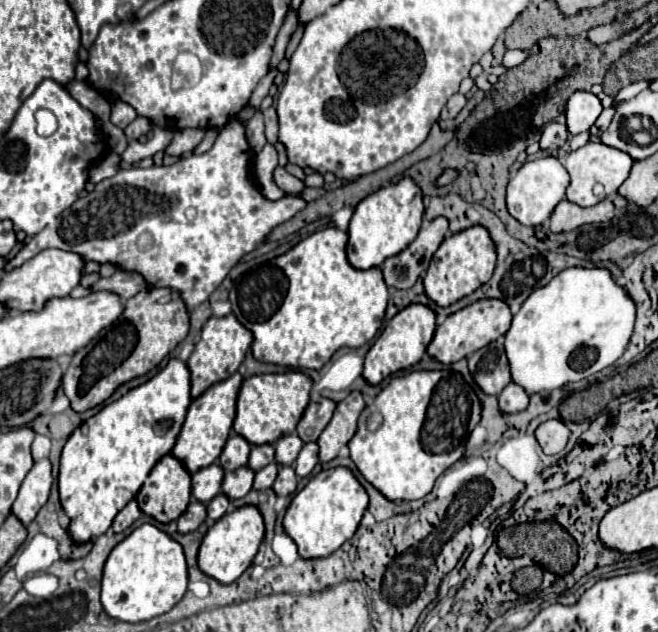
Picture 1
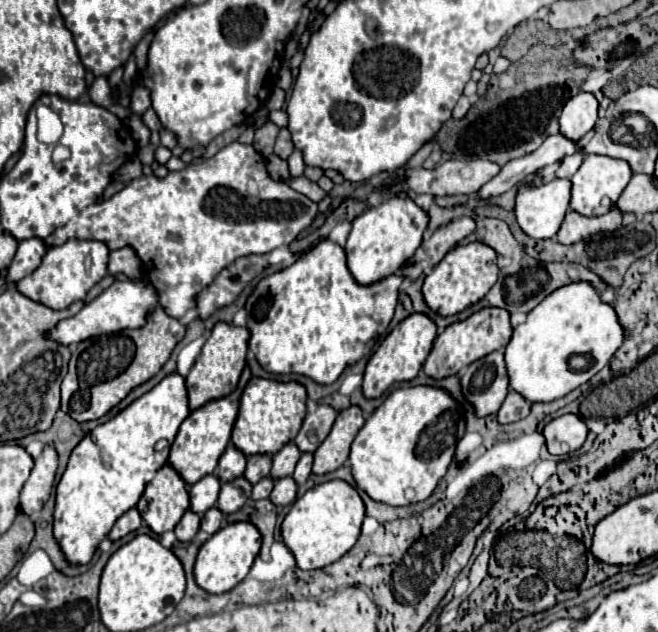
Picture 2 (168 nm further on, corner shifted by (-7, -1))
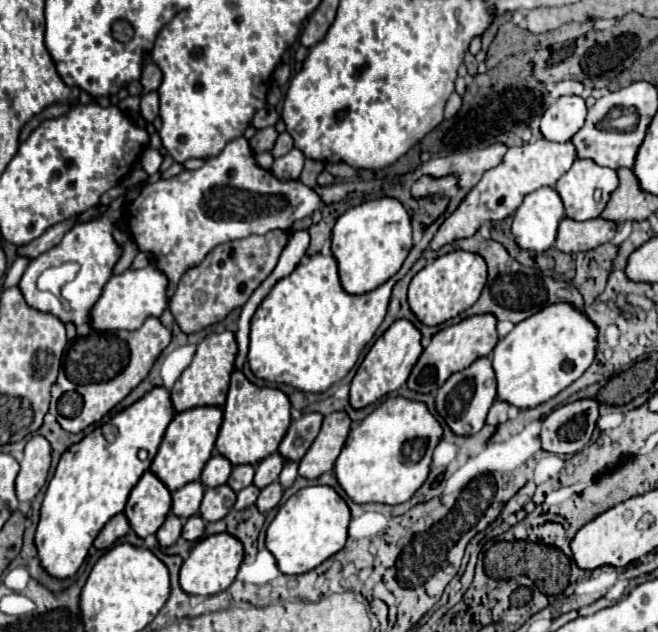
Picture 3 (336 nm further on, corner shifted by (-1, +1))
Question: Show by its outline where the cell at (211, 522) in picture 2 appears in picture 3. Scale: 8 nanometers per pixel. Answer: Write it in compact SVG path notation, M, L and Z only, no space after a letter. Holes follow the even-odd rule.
M190 516L190 518L184 522L182 538L194 542L194 540L198 540L202 534L204 534L204 520L202 520L200 516Z

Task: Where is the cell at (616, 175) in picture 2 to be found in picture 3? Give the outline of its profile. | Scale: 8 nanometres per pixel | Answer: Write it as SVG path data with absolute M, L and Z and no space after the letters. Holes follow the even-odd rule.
M576 160L572 168L556 182L566 216L572 220L592 220L604 210L610 194L618 186L618 176L612 168L602 168L594 160ZM600 190L602 198L596 202L594 192Z

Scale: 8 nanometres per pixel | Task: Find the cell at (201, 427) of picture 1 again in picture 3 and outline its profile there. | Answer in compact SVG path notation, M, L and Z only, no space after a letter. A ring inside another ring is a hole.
M198 406L176 414L166 428L162 444L158 446L158 454L152 460L150 472L156 474L170 492L182 488L188 482L198 480L204 464L212 456L220 424L222 424L222 410L218 406Z

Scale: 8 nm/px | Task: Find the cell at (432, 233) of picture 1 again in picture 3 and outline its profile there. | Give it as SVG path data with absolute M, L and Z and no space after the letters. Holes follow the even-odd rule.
M540 138L536 142L528 142L518 148L508 148L506 156L502 158L502 164L486 170L482 180L474 188L468 190L468 194L462 198L458 208L450 216L446 216L446 220L440 224L438 232L434 234L430 248L438 250L444 244L450 244L454 240L470 238L478 232L478 228L484 222L498 222L498 220L512 216L526 194L530 194L542 186L552 188L558 182L558 178L570 170L574 160L576 160L576 150L574 150L572 142L556 144L556 142Z

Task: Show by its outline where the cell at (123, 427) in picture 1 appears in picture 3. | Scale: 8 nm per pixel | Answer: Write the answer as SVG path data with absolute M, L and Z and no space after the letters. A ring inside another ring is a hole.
M154 388L62 454L46 488L34 536L40 564L52 578L74 576L104 524L124 510L130 490L150 468L172 416L170 394L164 388ZM140 450L148 452L148 460L138 460Z

